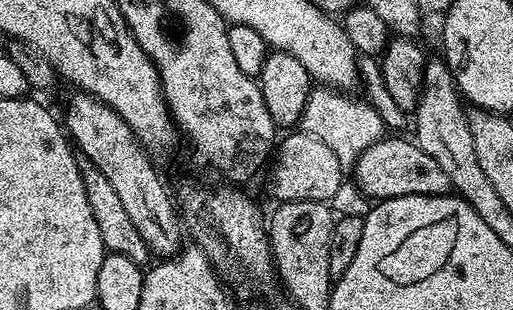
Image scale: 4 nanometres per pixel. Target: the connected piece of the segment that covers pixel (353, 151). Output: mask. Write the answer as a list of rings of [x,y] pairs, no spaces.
[[[331,88],[313,89],[312,95],[306,100],[306,108],[298,123],[301,131],[326,144],[344,168],[355,167],[362,152],[366,152],[370,144],[380,141],[386,134],[384,121],[376,109],[359,97],[358,99],[348,97],[352,96]]]

